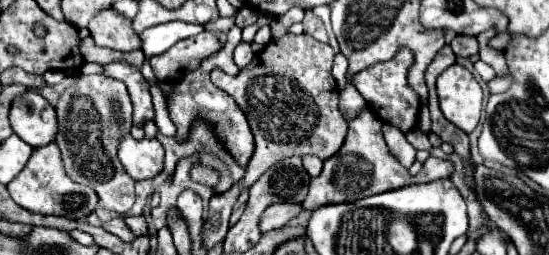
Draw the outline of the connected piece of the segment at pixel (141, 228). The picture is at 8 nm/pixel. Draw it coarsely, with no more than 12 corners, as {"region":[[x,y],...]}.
{"region":[[144,215],[124,217],[126,227],[136,235],[148,235]]}

